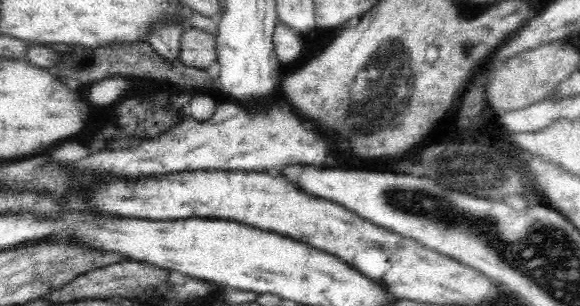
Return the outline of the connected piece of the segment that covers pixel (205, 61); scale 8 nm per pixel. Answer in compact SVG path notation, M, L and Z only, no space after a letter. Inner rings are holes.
M197 28L183 31L181 51L180 62L191 68L209 70L212 64L218 62L215 37Z

